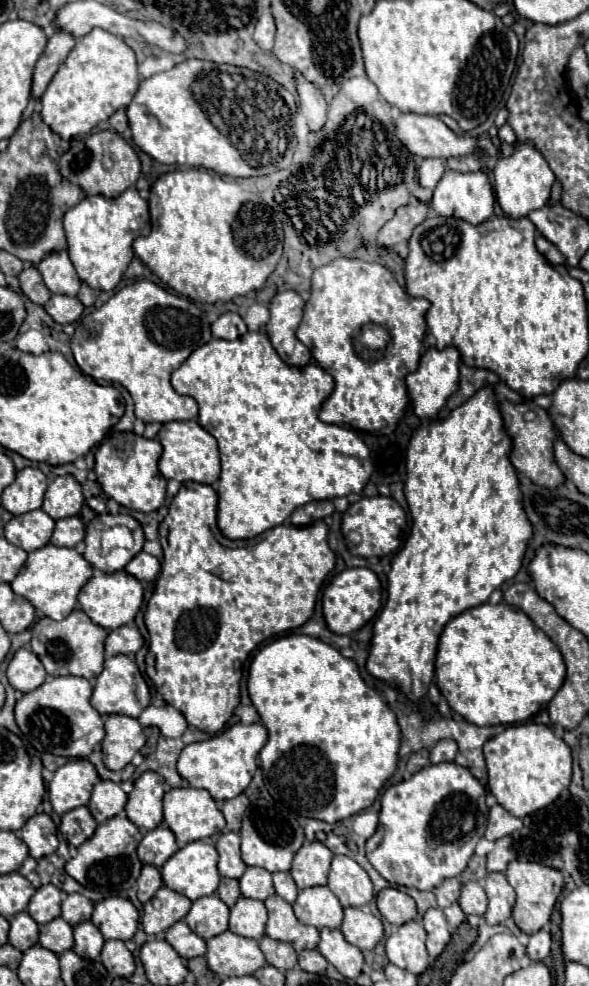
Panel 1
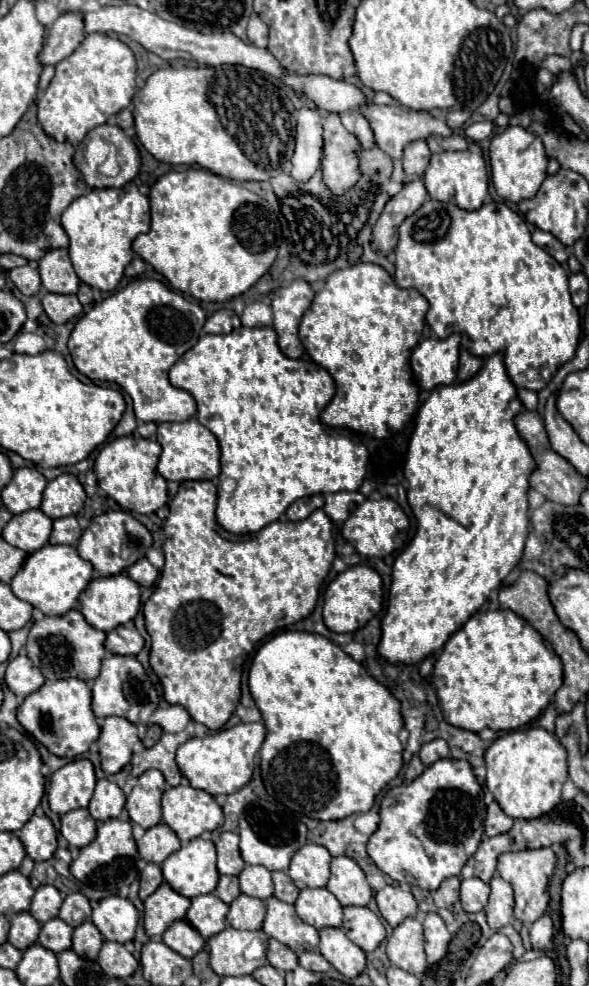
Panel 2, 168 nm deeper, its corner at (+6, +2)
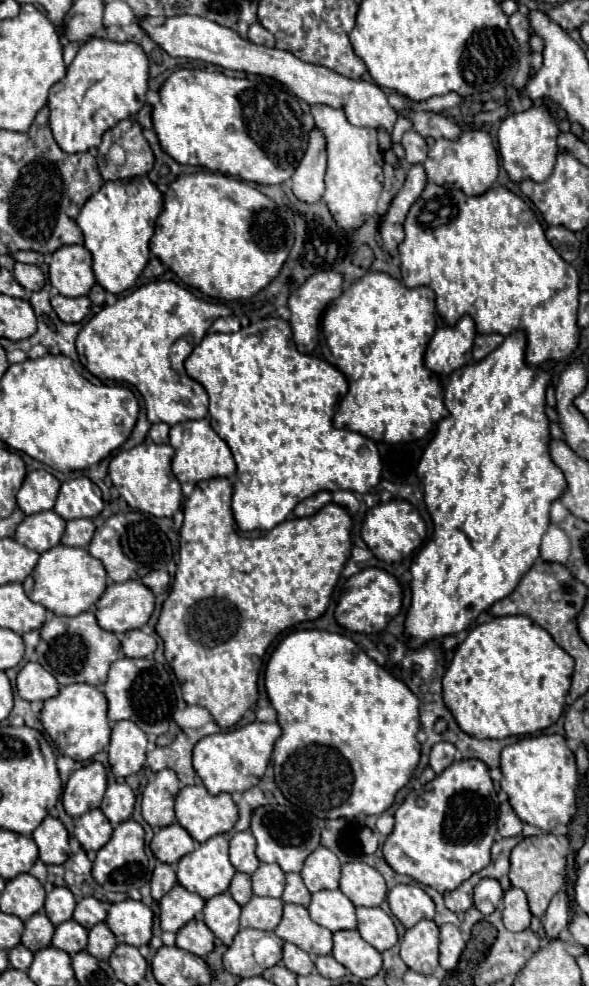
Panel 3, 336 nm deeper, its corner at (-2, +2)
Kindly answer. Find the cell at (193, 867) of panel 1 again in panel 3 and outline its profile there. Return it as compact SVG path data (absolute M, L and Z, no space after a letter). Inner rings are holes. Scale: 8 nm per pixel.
M217 834L177 862L177 880L189 892L209 900L223 894L237 870L229 862L229 842Z

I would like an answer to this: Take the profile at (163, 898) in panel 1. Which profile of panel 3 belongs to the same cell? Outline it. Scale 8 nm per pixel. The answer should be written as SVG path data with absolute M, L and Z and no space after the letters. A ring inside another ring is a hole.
M181 884L169 890L161 900L161 930L179 932L189 920L193 920L205 906L205 900Z

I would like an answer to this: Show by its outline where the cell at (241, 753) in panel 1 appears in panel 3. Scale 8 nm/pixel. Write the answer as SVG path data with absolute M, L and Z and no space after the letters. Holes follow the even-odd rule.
M251 722L229 732L205 736L193 748L193 768L211 794L245 792L257 786L259 780L263 778L273 746L279 736L281 736L279 724L265 722Z

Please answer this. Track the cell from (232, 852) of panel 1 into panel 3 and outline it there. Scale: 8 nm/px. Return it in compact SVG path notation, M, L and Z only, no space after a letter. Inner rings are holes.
M249 830L245 832L235 832L233 838L229 840L229 860L231 864L245 874L253 874L259 866L259 860L255 856L255 838Z

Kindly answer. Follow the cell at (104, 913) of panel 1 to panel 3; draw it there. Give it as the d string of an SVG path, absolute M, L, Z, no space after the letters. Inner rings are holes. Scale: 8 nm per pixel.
M131 898L119 904L111 904L105 924L111 928L117 942L121 944L143 946L143 944L149 944L153 936L151 908Z

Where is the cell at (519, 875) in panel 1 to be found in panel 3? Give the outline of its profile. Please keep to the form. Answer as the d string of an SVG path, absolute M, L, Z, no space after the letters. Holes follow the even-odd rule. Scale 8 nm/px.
M539 834L523 838L513 850L511 850L511 870L509 880L511 886L521 888L527 894L529 908L533 916L541 918L551 902L551 898L563 888L565 884L565 856L569 850L567 836L555 836L555 834Z

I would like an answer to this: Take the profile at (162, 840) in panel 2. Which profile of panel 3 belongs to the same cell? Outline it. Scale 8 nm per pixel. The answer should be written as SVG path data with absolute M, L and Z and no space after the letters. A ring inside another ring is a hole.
M179 822L161 828L151 840L151 850L157 856L157 860L171 866L175 866L177 860L183 858L185 854L193 852L193 848L195 848L195 840Z

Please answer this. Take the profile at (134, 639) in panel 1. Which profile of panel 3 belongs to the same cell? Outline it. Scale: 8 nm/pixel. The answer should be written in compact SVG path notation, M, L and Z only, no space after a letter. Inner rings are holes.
M129 630L121 636L121 648L127 658L151 658L157 642L151 634L143 630Z

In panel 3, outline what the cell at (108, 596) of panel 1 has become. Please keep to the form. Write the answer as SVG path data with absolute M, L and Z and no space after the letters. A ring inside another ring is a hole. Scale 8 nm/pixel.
M139 580L109 584L99 598L97 622L109 632L129 632L147 624L155 610L155 596Z

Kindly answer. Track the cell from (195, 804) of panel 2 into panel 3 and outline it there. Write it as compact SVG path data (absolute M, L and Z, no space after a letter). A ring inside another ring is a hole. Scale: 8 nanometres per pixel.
M185 786L175 798L177 822L197 840L205 842L215 834L233 830L239 814L231 794L209 794L205 786Z

